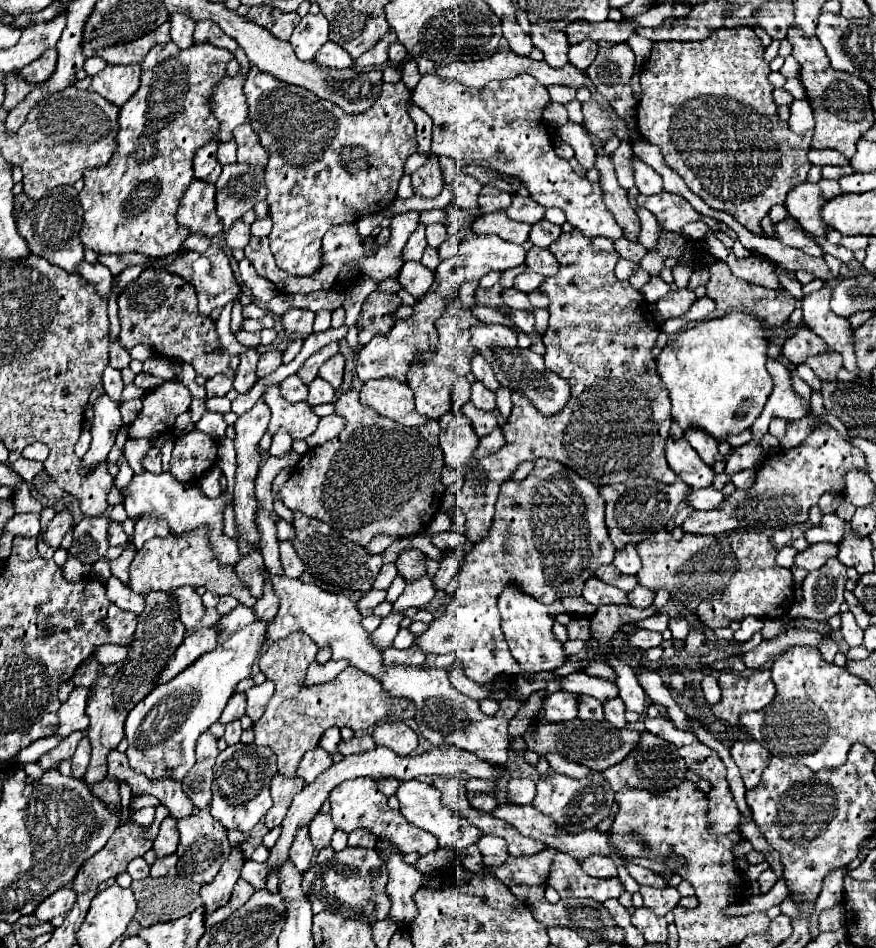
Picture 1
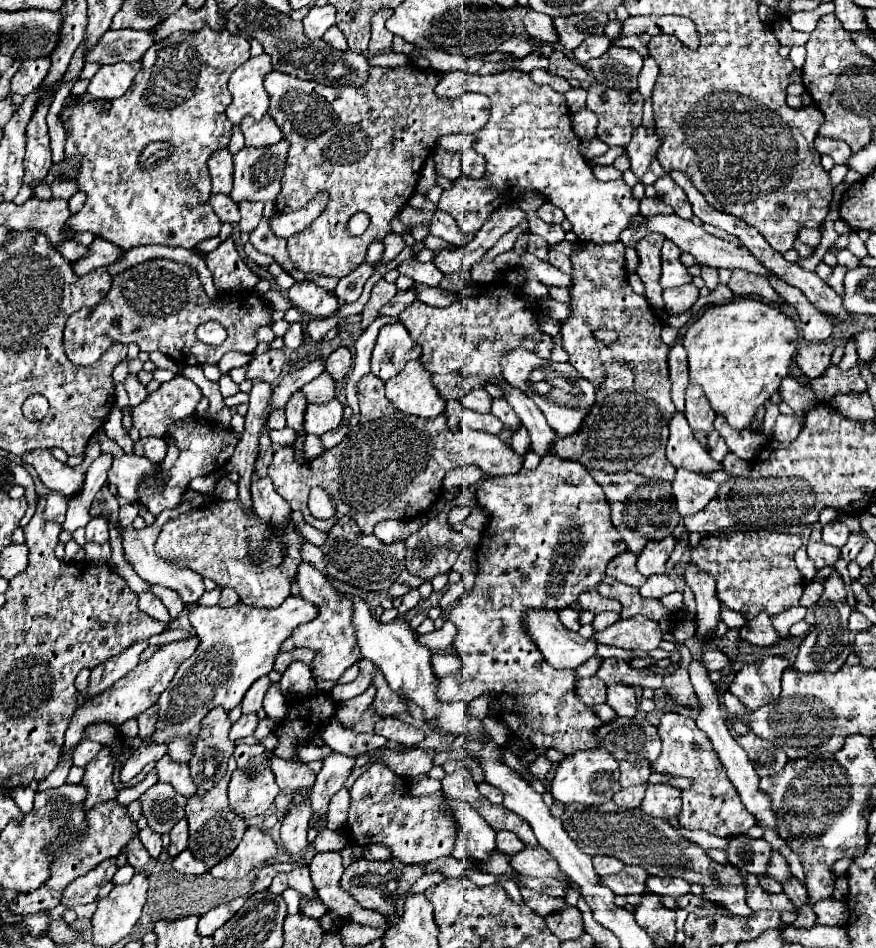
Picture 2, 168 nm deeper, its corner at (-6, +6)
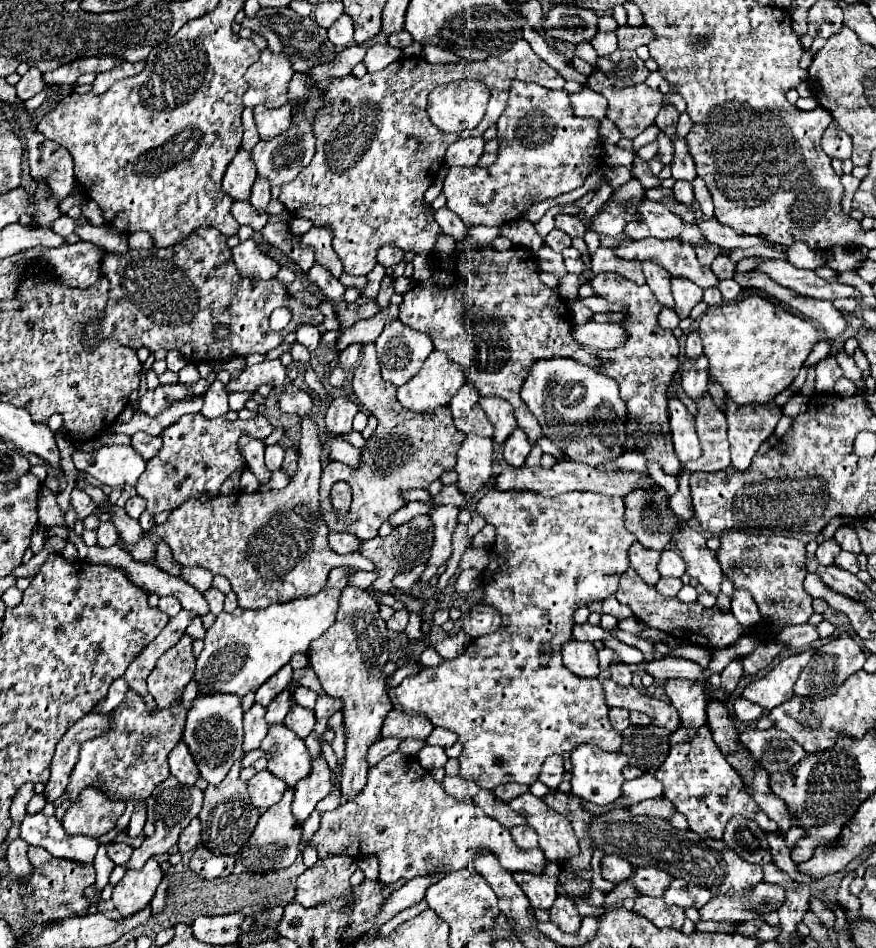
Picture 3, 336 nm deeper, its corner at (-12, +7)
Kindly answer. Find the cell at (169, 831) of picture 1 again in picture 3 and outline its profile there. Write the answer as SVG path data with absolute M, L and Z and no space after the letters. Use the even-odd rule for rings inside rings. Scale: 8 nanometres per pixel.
M192 819L188 827L182 829L180 833L180 841L178 841L178 847L180 847L180 853L188 853L192 851L196 845L200 843L200 821L198 819Z

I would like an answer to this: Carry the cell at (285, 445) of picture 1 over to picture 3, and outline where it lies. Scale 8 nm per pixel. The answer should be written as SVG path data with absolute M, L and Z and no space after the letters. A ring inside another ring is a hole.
M202 413L180 417L174 425L166 427L162 433L164 445L162 449L148 461L146 471L136 483L136 491L140 497L148 501L146 511L158 515L160 511L172 511L188 499L198 499L202 491L218 493L220 485L240 467L244 467L242 453L238 453L238 441L242 435L254 439L266 439L274 427L268 419L258 413L248 421L226 421L224 417L206 419Z

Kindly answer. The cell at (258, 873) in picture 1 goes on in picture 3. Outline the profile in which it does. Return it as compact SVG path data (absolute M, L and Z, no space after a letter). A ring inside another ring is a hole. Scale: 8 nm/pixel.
M330 857L318 861L296 879L296 901L304 907L320 905L350 895L350 875L356 871L356 859Z

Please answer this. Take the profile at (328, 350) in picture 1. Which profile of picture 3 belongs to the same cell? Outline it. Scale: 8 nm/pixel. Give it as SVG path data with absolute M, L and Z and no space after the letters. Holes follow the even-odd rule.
M278 443L266 447L266 467L268 467L270 471L280 469L282 459L284 459L284 449L282 449Z

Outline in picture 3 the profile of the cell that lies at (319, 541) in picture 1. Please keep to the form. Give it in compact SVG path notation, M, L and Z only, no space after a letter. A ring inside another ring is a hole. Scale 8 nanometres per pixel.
M418 515L412 521L408 521L406 525L394 527L394 531L388 537L374 537L370 541L360 541L360 549L358 553L368 557L376 569L374 573L378 575L376 581L372 583L372 591L380 591L380 593L392 593L392 579L398 573L410 571L412 567L426 563L430 559L430 549L434 543L434 527L428 515ZM426 533L428 533L428 555L426 555Z

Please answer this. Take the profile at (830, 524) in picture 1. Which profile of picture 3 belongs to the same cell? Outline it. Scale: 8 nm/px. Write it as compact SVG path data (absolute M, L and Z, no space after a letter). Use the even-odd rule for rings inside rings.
M842 525L836 533L834 533L834 539L838 541L838 545L844 549L844 551L854 551L854 553L860 553L860 541L858 541L858 535L854 531L854 527L848 527L848 525Z

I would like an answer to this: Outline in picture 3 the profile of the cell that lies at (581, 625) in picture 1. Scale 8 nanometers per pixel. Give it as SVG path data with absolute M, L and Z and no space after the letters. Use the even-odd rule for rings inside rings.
M628 617L628 619L624 619L624 621L618 621L618 629L628 631L628 633L632 633L632 635L636 635L642 625L644 625L644 623L638 621L638 617Z

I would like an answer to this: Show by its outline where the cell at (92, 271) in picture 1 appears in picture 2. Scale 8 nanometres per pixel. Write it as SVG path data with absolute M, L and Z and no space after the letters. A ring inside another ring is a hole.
M66 242L66 244L62 244L62 246L58 246L58 252L68 260L68 262L76 262L78 258L82 258L82 256L86 256L88 254L88 248L86 246L80 246L78 242Z

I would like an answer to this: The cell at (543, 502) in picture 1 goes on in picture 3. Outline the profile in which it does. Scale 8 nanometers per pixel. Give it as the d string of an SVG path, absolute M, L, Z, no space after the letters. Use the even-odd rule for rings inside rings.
M488 489L480 501L478 501L478 513L494 525L496 529L496 543L490 549L490 561L482 573L482 597L480 603L486 603L494 607L502 615L502 625L498 631L490 635L482 635L474 639L468 645L468 653L458 655L456 659L444 661L438 667L422 667L418 675L406 677L398 687L396 687L396 699L402 705L404 711L408 713L418 713L424 715L434 727L444 727L448 731L454 731L458 736L458 741L463 745L463 751L458 757L460 761L460 775L466 779L478 783L482 789L494 789L504 783L522 783L522 785L532 785L538 779L540 767L548 755L554 753L570 753L582 743L598 745L604 751L618 751L622 745L622 735L614 731L608 719L608 705L604 701L604 691L602 685L596 677L574 677L564 665L560 657L560 647L564 641L572 639L572 627L574 627L574 611L578 607L584 607L592 601L604 601L610 597L616 587L620 575L628 569L628 549L632 543L636 543L636 537L624 529L624 501L622 497L606 497L600 493L590 493L590 491L570 491L566 495L558 497L542 497L540 493L518 493L518 491L498 491L498 489Z

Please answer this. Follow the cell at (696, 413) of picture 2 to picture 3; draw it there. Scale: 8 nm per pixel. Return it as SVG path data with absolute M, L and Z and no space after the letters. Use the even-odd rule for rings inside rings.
M698 357L696 361L686 361L682 367L682 389L692 401L698 401L698 397L704 397L708 391L708 361L706 357Z

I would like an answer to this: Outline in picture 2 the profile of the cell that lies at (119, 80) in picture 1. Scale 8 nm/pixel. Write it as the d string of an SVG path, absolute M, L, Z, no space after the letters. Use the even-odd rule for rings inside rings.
M120 62L112 66L100 66L96 76L90 80L88 94L92 98L102 98L102 100L120 98L124 96L124 92L132 84L140 68L142 68L142 62L134 62L134 64Z

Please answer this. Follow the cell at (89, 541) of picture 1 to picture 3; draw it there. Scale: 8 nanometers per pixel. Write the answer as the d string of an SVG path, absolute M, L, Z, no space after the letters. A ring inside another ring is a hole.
M100 523L100 527L96 531L98 531L98 545L100 547L110 547L118 541L118 533L112 523Z

